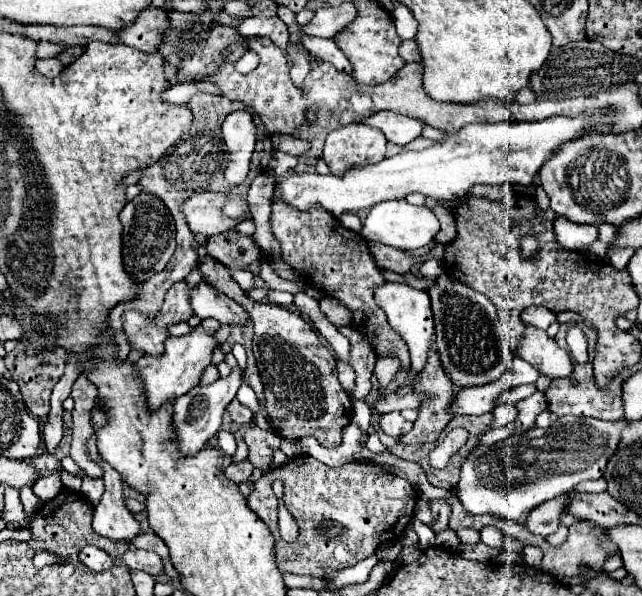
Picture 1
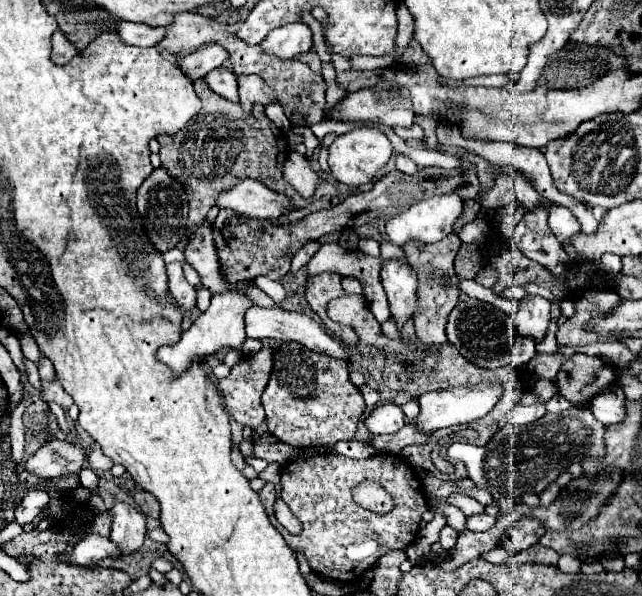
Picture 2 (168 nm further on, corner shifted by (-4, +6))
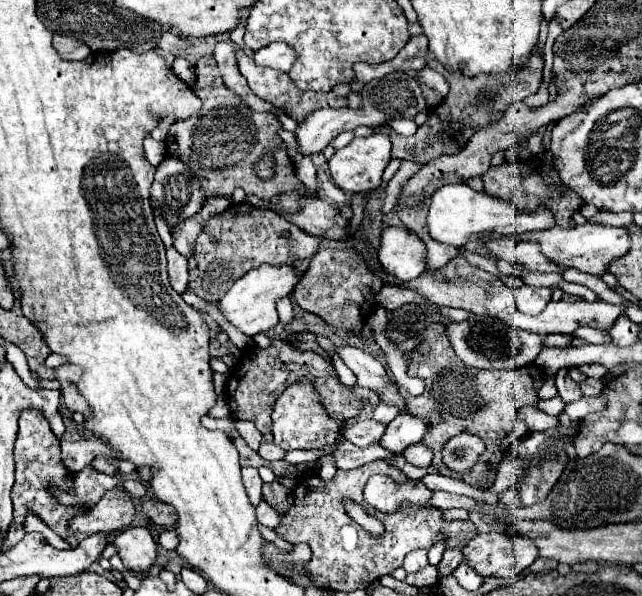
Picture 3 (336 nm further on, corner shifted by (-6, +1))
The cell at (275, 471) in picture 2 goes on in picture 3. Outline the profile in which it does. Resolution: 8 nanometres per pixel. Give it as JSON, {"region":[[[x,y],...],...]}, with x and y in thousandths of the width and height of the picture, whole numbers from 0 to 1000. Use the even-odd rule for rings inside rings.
{"region":[[[428,805],[422,812],[410,812],[410,839],[422,846],[428,856],[444,859],[453,849],[453,826]]]}

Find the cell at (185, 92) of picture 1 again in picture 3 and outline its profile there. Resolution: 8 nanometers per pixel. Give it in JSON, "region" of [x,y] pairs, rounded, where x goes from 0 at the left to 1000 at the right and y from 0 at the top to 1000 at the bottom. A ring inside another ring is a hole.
{"region":[[[338,70],[335,77],[335,101],[341,107],[344,128],[366,158],[375,161],[382,174],[391,174],[397,185],[413,185],[413,171],[407,164],[388,164],[388,144],[383,133],[374,124],[366,97],[366,74],[363,70]]]}

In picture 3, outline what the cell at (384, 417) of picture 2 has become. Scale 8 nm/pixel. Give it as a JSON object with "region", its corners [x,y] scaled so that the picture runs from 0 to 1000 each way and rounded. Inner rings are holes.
{"region":[[[559,705],[550,711],[528,715],[528,725],[537,738],[550,742],[553,748],[575,748],[575,745],[584,745],[597,732],[600,715],[584,705]]]}

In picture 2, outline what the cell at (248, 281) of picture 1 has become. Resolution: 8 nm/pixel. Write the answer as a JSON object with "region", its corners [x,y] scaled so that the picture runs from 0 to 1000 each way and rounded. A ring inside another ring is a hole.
{"region":[[[397,465],[394,471],[397,471],[397,478],[400,478],[407,488],[413,488],[428,508],[438,508],[438,505],[444,502],[444,485],[441,485],[441,478],[438,478],[435,471],[425,471],[425,468],[419,468],[419,465]]]}

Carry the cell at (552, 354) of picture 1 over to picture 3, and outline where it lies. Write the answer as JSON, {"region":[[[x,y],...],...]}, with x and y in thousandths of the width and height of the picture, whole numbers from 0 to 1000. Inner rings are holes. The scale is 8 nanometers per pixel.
{"region":[[[815,477],[802,483],[802,503],[805,503],[805,517],[815,527],[840,527],[846,513],[858,503],[858,483],[833,483]]]}

